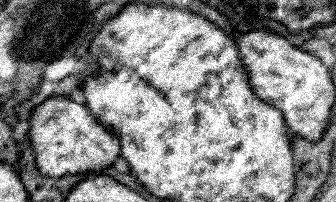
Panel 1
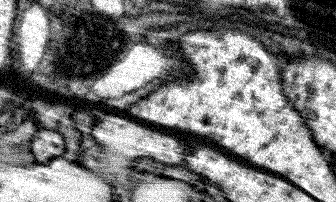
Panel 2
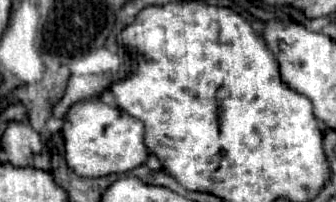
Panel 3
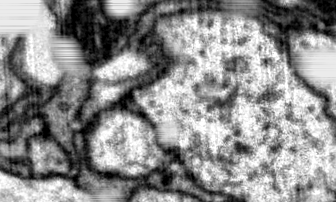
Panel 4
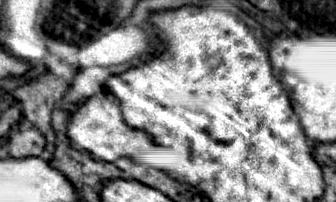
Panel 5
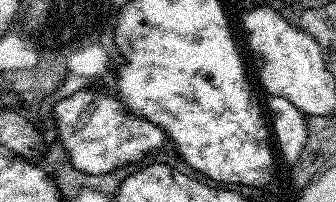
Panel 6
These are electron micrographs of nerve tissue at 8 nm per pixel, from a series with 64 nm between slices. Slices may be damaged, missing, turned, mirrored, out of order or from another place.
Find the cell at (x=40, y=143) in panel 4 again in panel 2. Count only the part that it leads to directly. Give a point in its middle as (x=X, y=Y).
(x=48, y=144)

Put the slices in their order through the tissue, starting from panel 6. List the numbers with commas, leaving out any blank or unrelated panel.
6, 1, 3, 4, 5, 2

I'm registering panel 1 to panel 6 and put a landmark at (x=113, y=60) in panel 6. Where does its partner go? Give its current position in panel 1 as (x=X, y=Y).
(x=78, y=66)

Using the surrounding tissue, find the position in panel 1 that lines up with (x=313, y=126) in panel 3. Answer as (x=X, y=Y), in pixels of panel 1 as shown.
(x=286, y=140)

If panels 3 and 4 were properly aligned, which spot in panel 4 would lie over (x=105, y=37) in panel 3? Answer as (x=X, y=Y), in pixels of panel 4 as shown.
(x=118, y=40)

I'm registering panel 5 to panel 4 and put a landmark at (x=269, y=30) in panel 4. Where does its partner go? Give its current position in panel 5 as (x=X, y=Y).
(x=248, y=26)

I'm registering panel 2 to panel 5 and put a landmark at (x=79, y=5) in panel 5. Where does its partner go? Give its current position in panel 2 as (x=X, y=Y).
(x=82, y=36)

